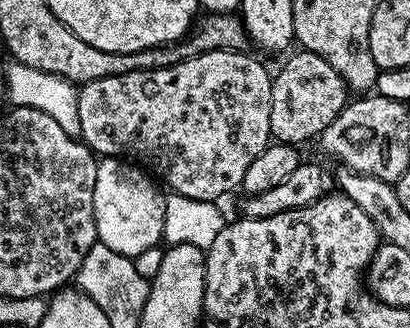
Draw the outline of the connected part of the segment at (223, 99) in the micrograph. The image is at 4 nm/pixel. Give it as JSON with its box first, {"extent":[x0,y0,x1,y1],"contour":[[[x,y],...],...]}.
{"extent":[77,48,272,201],"contour":[[[221,48],[217,52],[200,52],[198,56],[191,56],[187,60],[179,60],[167,68],[147,68],[144,72],[126,72],[120,76],[97,78],[93,82],[79,88],[79,105],[77,114],[81,122],[79,136],[92,152],[100,157],[122,157],[142,166],[152,177],[158,178],[162,183],[171,187],[170,191],[177,196],[197,198],[198,200],[218,201],[218,196],[238,189],[245,178],[245,170],[249,170],[253,158],[261,154],[268,144],[272,143],[271,127],[269,126],[269,94],[271,93],[272,73],[259,60],[254,60],[243,50]]]}

